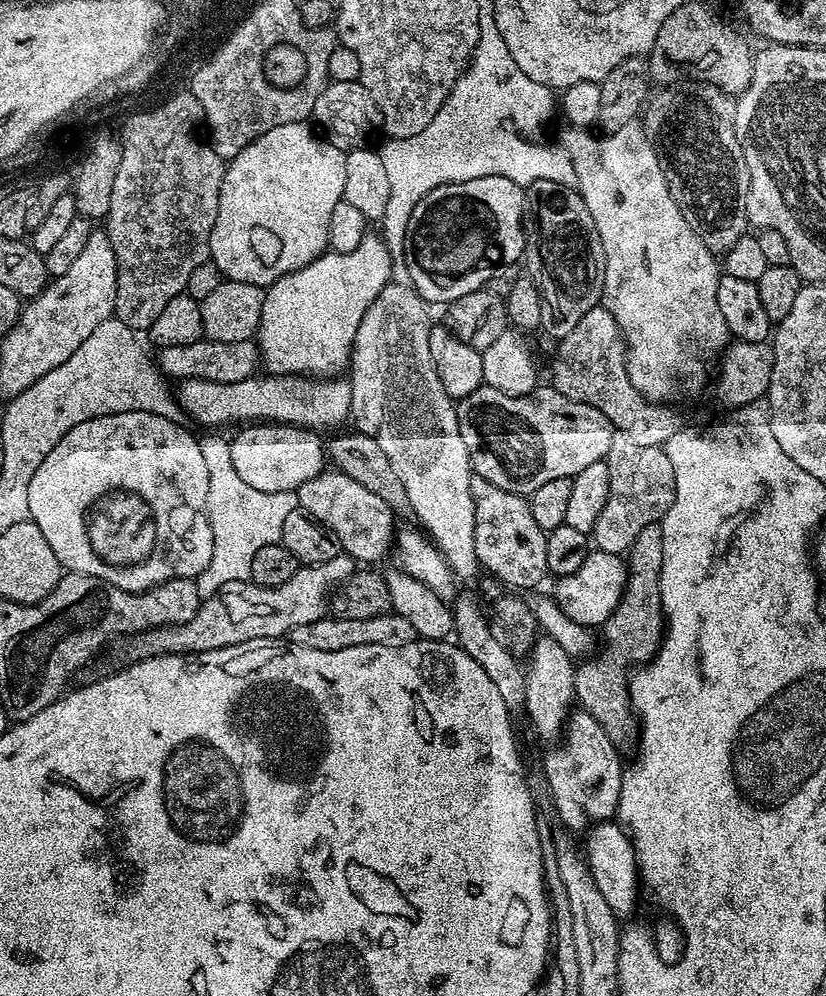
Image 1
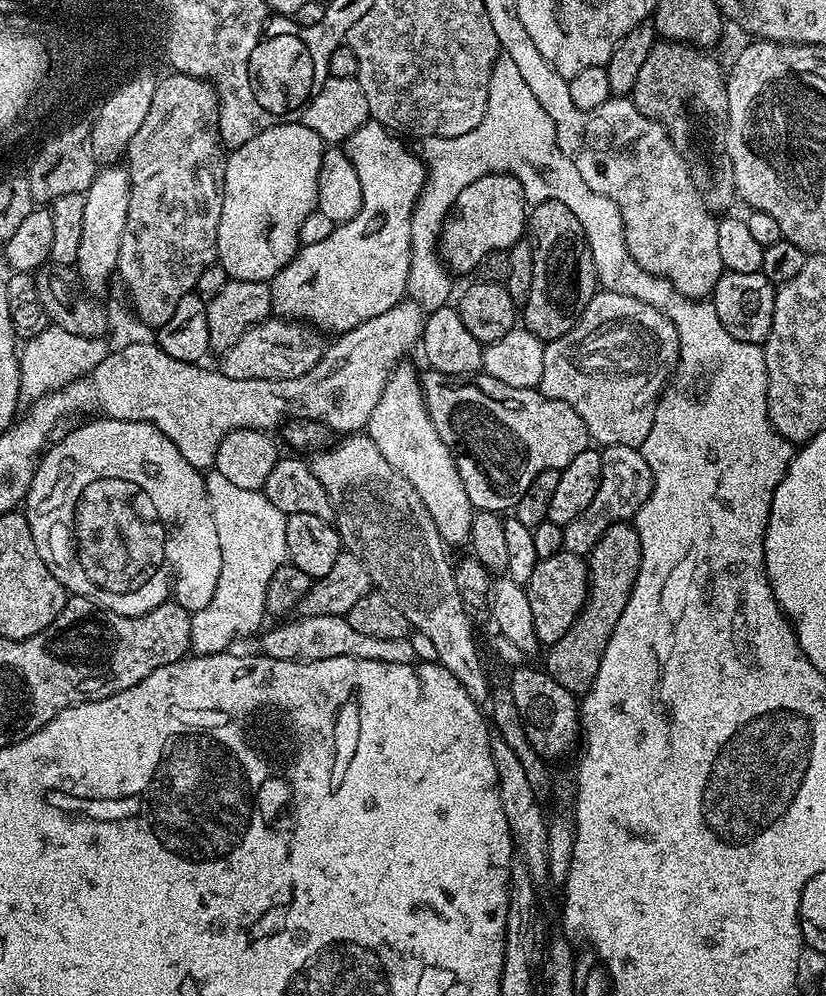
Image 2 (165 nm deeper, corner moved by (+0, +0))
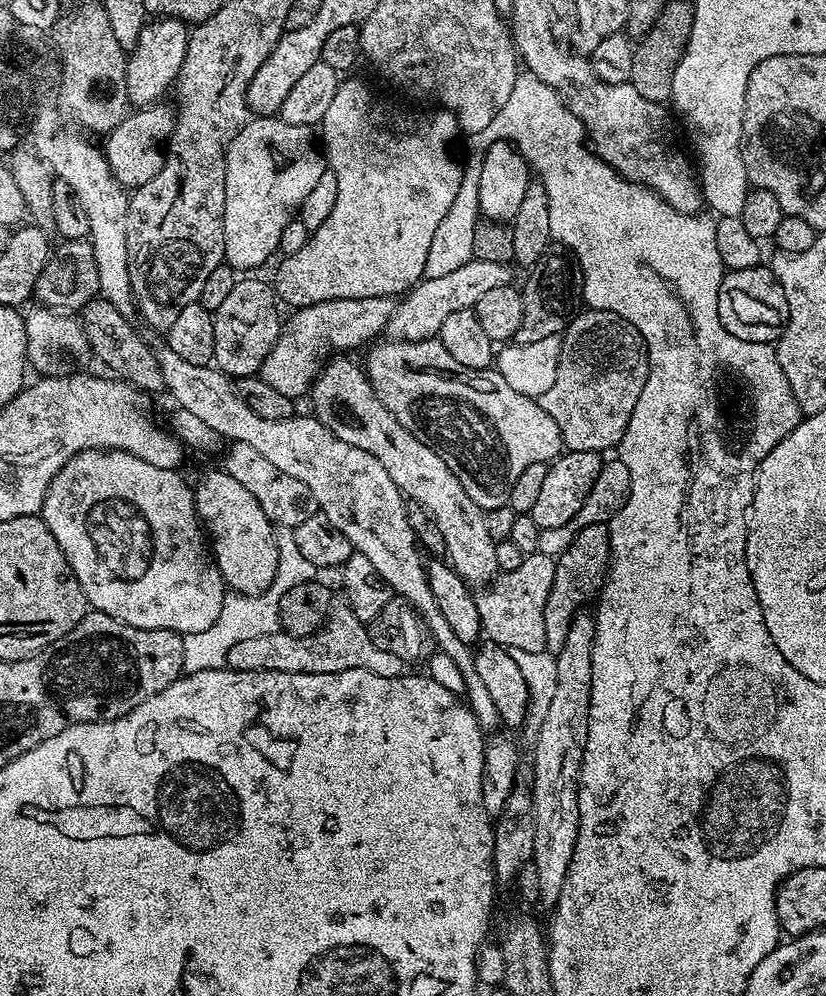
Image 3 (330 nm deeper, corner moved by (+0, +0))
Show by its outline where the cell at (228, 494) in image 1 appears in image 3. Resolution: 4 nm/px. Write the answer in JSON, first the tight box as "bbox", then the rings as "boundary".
{"bbox":[184,535,318,673],"boundary":[[[281,535],[278,543],[280,545],[278,570],[274,574],[271,586],[263,594],[258,596],[225,595],[222,614],[218,614],[218,622],[214,622],[214,626],[209,626],[208,629],[202,630],[198,634],[184,636],[185,673],[225,667],[230,654],[230,646],[238,646],[238,642],[246,642],[246,638],[254,638],[267,632],[277,631],[280,597],[304,580],[317,579],[318,570],[313,564],[306,562],[306,558],[302,558],[302,550],[298,550],[295,535]]]}

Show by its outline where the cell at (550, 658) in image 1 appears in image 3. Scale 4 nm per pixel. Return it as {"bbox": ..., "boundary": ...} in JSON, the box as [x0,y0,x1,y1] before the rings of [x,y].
{"bbox":[310,354,498,585],"boundary":[[[344,354],[333,355],[312,381],[310,397],[312,396],[313,409],[311,408],[311,411],[316,419],[321,420],[324,427],[329,428],[335,436],[342,438],[344,442],[350,442],[350,446],[358,446],[358,450],[366,450],[366,454],[374,454],[374,458],[378,458],[378,462],[386,466],[386,474],[394,478],[394,486],[398,486],[398,490],[404,493],[409,501],[421,504],[425,512],[434,518],[434,522],[438,522],[438,530],[442,534],[447,559],[468,585],[491,585],[498,576],[497,541],[492,540],[490,533],[486,531],[485,509],[480,508],[474,502],[474,498],[470,498],[470,494],[466,494],[462,482],[458,482],[455,474],[448,469],[448,464],[439,451],[433,445],[431,448],[431,443],[414,438],[414,434],[406,431],[396,421],[394,414],[390,414],[390,410],[382,406],[382,402],[374,394],[372,383],[368,381],[367,371],[361,365],[359,368],[354,361],[347,360],[348,358]]]}

